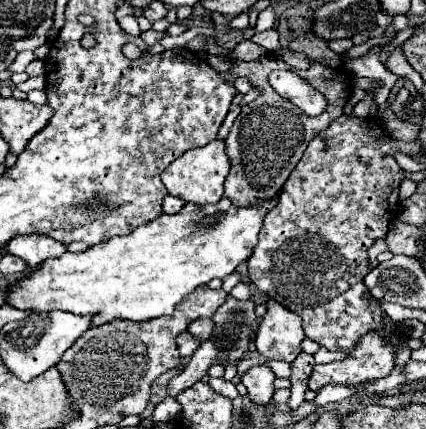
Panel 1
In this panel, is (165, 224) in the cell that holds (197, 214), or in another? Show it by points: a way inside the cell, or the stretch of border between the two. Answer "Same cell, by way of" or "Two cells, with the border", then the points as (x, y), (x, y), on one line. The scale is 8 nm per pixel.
Same cell, by way of (181, 222)

